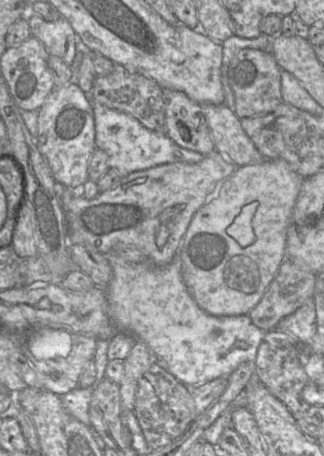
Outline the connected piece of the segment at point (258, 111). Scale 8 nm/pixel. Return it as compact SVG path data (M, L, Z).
M243 48L236 53L228 68L228 81L235 99L233 111L239 119L270 113L283 102L281 71L269 50Z

